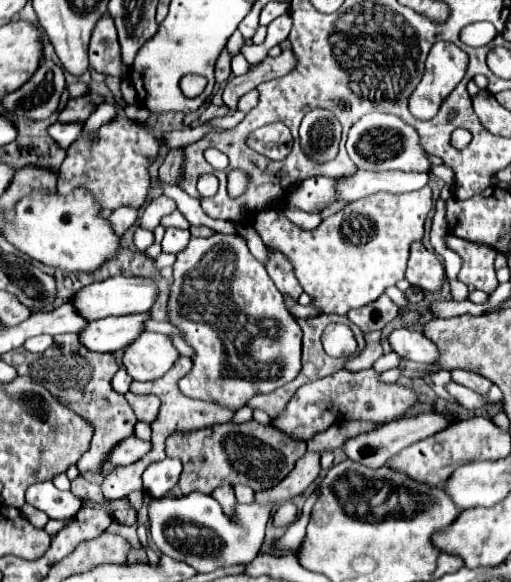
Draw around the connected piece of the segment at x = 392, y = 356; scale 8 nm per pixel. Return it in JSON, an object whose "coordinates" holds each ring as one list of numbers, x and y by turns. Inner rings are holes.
{"coordinates":[[393,351,393,353,383,355,383,357,373,365,373,369,381,373,381,371,387,371,387,369,391,369,391,367,397,367,397,365,399,365,399,361,401,361,401,359,399,359,399,357,397,357,397,353]]}

